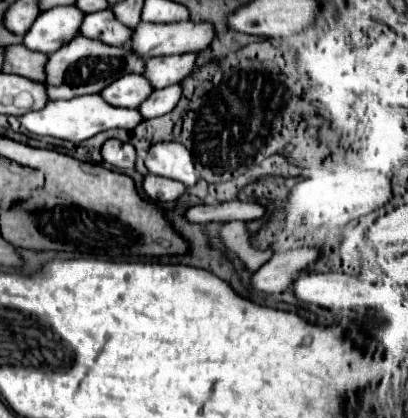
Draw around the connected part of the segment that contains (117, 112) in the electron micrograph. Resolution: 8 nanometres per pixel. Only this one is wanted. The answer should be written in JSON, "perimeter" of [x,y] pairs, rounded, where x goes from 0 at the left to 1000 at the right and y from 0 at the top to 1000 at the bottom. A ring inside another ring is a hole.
{"perimeter":[[[201,227],[167,242],[123,242],[103,266],[74,266],[44,285],[83,323],[123,323],[123,328],[167,333],[167,337],[206,337],[230,328],[245,313],[284,309],[284,304],[328,309],[338,294],[348,294],[348,275],[338,275],[333,261],[275,256],[245,227]]]}

